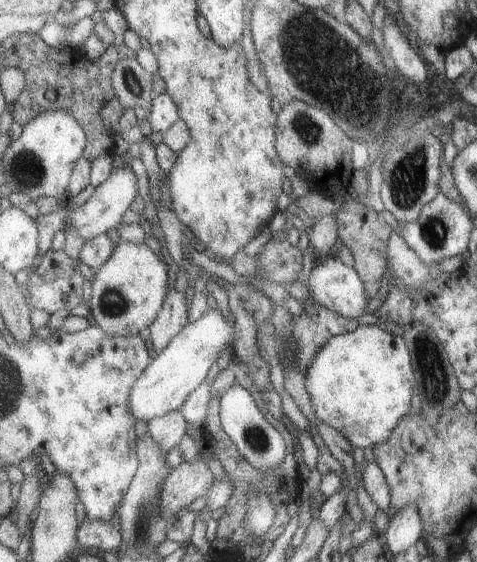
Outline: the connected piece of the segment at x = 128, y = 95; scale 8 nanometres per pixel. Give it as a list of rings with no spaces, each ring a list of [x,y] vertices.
[[[135,57],[125,58],[117,64],[113,74],[114,90],[117,91],[117,97],[126,109],[143,108],[150,110],[155,99],[154,88],[152,88],[152,76],[140,66],[140,62]]]

